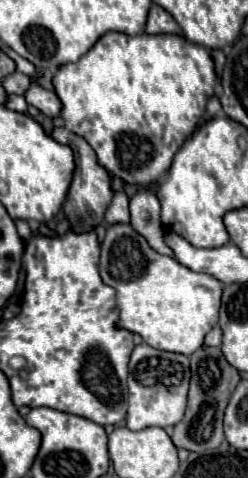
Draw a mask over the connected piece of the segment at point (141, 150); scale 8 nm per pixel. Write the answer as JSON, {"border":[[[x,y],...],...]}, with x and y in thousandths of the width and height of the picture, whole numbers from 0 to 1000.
{"border":[[[427,69],[411,73],[379,98],[331,115],[306,132],[266,132],[234,144],[234,153],[218,157],[218,186],[226,186],[226,199],[242,203],[258,228],[250,228],[250,249],[266,253],[266,270],[339,287],[371,312],[387,316],[395,324],[395,337],[403,345],[419,345],[452,370],[484,370],[500,374],[508,383],[556,383],[556,387],[597,387],[597,383],[621,383],[637,379],[685,349],[694,333],[702,333],[702,320],[734,308],[734,299],[774,282],[782,266],[798,262],[806,245],[823,241],[831,232],[831,215],[839,207],[863,199],[863,174],[871,174],[871,149],[863,149],[863,128],[855,128],[855,115],[831,98],[798,98],[782,90],[758,90],[734,73],[597,73],[597,69],[565,69],[565,73],[500,73],[500,69]]]}

